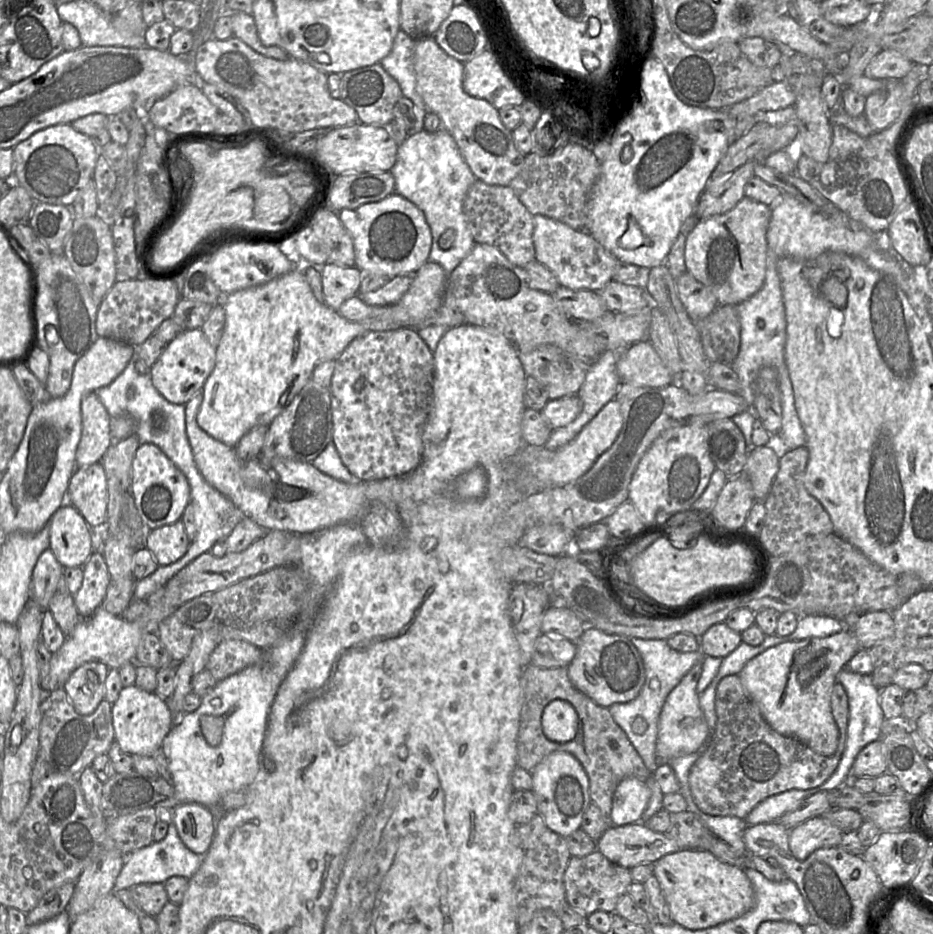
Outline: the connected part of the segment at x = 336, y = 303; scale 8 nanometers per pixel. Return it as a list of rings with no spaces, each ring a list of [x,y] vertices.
[[[326,263],[321,267],[325,304],[335,311],[350,297],[358,294],[362,272],[355,266]]]

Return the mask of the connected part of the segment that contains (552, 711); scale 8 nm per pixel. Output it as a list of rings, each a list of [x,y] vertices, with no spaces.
[[[556,699],[544,709],[542,727],[549,740],[557,743],[570,741],[577,734],[578,714],[568,701]]]

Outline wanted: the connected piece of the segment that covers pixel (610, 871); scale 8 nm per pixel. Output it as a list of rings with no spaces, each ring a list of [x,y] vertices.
[[[596,849],[584,857],[572,856],[564,874],[568,904],[586,917],[596,911],[615,913],[619,899],[628,892],[633,882],[630,870],[612,863]]]

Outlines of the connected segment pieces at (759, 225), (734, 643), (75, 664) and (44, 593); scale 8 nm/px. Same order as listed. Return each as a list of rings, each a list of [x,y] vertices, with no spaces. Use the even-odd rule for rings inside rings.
[[[744,196],[725,214],[699,220],[686,236],[684,255],[687,272],[713,292],[718,306],[738,305],[762,288],[771,213],[770,206]]]
[[[725,622],[711,626],[699,637],[700,650],[705,656],[725,658],[742,642],[741,633],[731,629]]]
[[[164,587],[159,588],[146,598],[148,615],[134,622],[127,622],[121,616],[115,616],[99,606],[88,618],[82,618],[70,636],[66,636],[63,645],[50,660],[49,676],[41,681],[44,695],[62,687],[71,673],[89,661],[99,661],[110,668],[120,668],[128,662],[135,663],[135,655],[140,639],[144,634],[157,633],[159,624],[177,608],[167,604]]]
[[[50,548],[38,558],[32,572],[30,598],[43,610],[57,592],[58,581],[64,567],[57,561]]]

